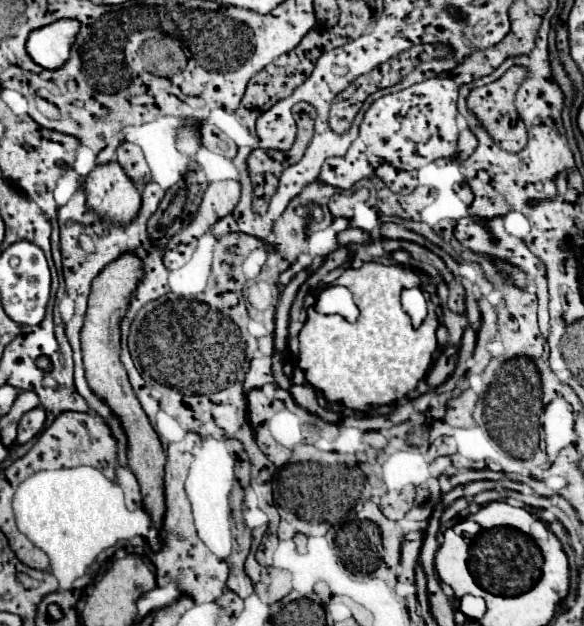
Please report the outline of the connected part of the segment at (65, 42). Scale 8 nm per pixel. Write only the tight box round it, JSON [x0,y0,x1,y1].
[26,29,76,69]

